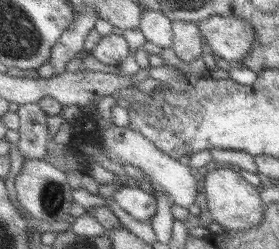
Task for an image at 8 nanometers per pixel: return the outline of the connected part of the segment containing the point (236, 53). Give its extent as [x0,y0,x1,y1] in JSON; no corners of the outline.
[197,16,257,65]

